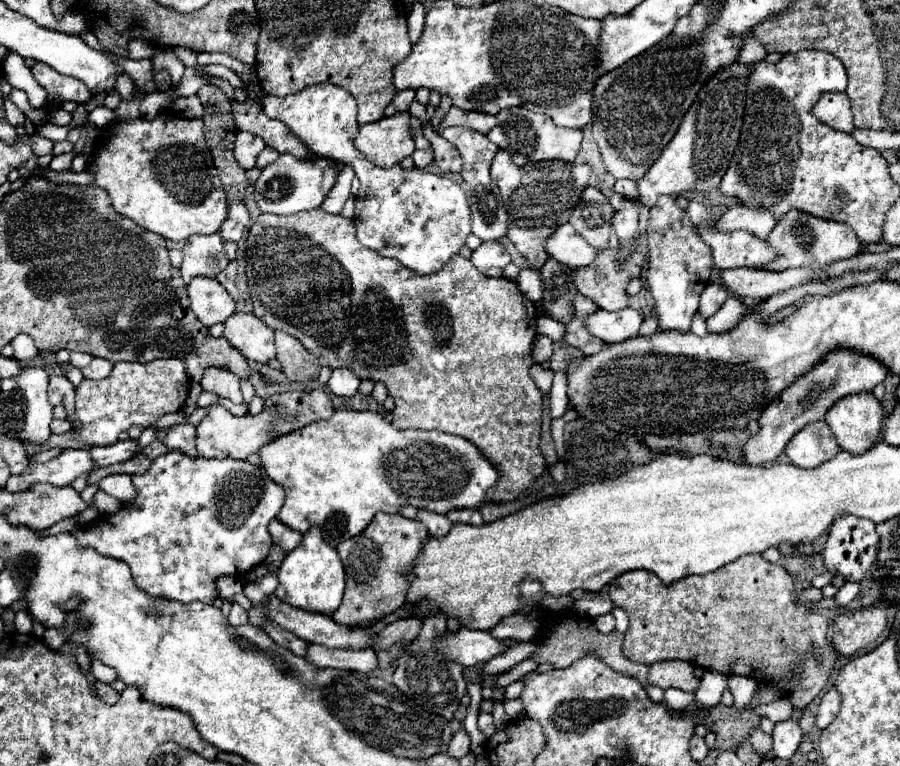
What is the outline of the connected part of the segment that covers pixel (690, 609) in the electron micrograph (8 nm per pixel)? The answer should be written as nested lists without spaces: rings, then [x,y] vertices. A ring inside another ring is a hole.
[[[762,554],[742,556],[740,560],[726,564],[724,568],[712,574],[686,576],[672,584],[664,584],[656,574],[648,570],[630,570],[612,580],[612,584],[608,586],[608,596],[618,608],[628,614],[630,620],[624,638],[624,656],[640,664],[654,664],[658,660],[678,658],[706,670],[718,670],[724,674],[744,674],[754,680],[772,682],[778,680],[784,672],[788,672],[788,668],[792,668],[796,656],[804,656],[806,664],[802,680],[798,684],[788,686],[784,694],[792,700],[794,708],[804,708],[820,694],[838,658],[838,652],[830,648],[830,642],[826,640],[828,620],[800,604],[792,576],[782,566],[774,566],[764,560]],[[812,646],[820,650],[820,662],[812,654]]]

